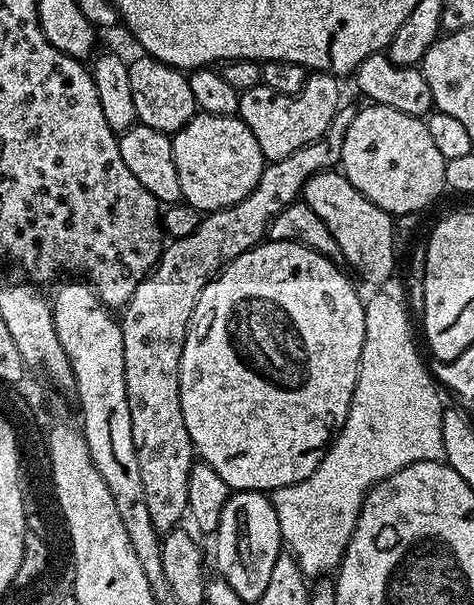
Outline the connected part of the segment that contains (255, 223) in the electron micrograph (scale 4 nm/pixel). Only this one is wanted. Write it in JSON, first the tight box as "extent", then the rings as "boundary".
{"extent":[120,105,358,533],"boundary":[[[343,105],[335,113],[329,128],[315,141],[311,141],[303,149],[291,153],[282,159],[272,160],[264,169],[253,192],[243,201],[218,211],[208,212],[198,222],[197,227],[187,237],[173,239],[162,250],[157,266],[146,275],[144,281],[137,286],[135,293],[125,304],[120,316],[123,333],[123,365],[125,366],[125,384],[127,385],[127,405],[131,409],[131,437],[135,441],[135,453],[139,461],[139,473],[143,477],[143,493],[147,497],[147,513],[151,513],[153,527],[159,533],[172,531],[182,518],[186,518],[187,481],[189,471],[195,462],[193,442],[187,433],[187,425],[183,421],[181,408],[181,390],[179,389],[179,369],[185,338],[189,332],[189,322],[193,316],[195,305],[199,301],[199,293],[216,277],[221,268],[226,267],[235,257],[247,253],[266,238],[269,222],[274,215],[287,209],[287,205],[298,202],[305,190],[305,182],[321,171],[336,168],[343,153],[343,137],[347,137],[347,129],[351,121],[355,121],[358,108]]]}

